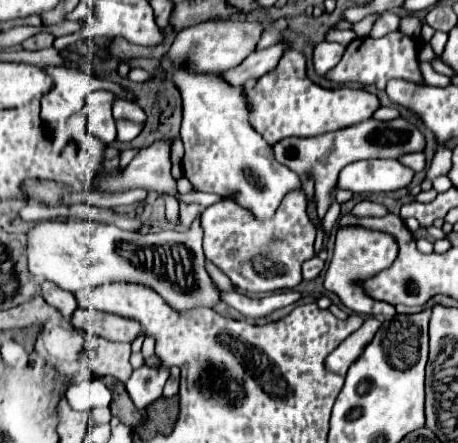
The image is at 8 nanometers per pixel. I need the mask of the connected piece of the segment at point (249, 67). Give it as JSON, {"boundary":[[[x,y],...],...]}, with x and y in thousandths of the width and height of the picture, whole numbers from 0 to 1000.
{"boundary":[[[614,88],[609,97],[592,102],[592,106],[579,106],[579,111],[566,111],[566,115],[552,115],[522,151],[504,156],[504,160],[491,160],[491,178],[500,187],[517,187],[517,192],[531,192],[539,178],[548,174],[570,174],[587,160],[600,156],[600,147],[609,142],[609,133],[618,129],[618,120],[631,111],[635,102]]]}

